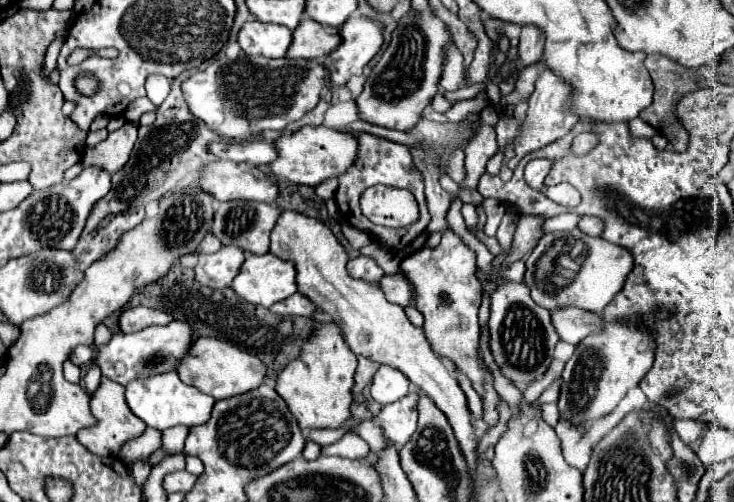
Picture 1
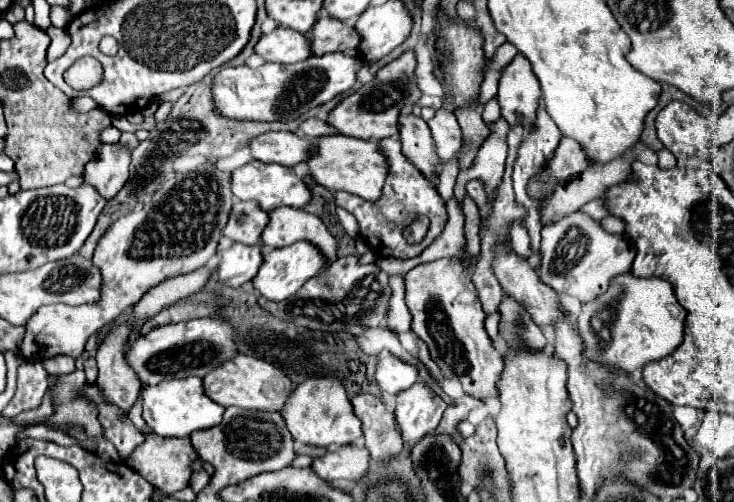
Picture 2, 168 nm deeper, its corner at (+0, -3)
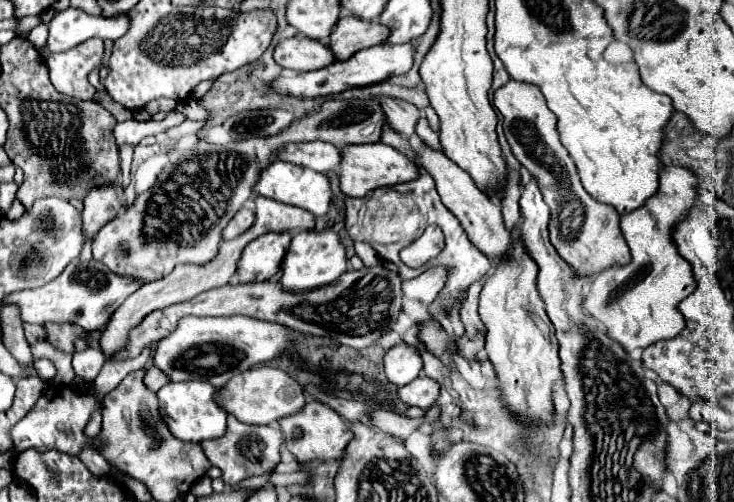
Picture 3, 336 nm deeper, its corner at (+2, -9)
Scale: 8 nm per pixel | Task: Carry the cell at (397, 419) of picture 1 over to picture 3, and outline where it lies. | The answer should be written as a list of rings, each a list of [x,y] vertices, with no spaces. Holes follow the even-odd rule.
[[[417,377],[399,389],[399,397],[407,405],[429,409],[439,397],[439,383],[431,377]]]

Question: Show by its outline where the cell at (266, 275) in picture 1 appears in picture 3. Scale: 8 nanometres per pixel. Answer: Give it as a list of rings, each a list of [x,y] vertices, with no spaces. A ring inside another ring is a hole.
[[[297,229],[281,267],[283,267],[281,285],[285,291],[317,289],[333,283],[347,271],[347,253],[345,247],[341,245],[341,237],[331,229],[323,229],[323,231]]]

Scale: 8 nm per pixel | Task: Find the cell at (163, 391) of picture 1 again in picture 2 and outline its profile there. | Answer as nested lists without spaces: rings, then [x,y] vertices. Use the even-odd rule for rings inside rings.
[[[199,377],[171,379],[153,387],[145,387],[141,391],[141,399],[145,423],[153,429],[153,433],[161,437],[189,437],[197,429],[209,429],[213,425],[219,425],[225,411],[203,393],[203,383]]]

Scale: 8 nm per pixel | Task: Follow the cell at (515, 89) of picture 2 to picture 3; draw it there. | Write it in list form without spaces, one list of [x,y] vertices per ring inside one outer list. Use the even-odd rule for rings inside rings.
[[[511,79],[507,85],[499,87],[494,92],[493,105],[503,117],[503,133],[505,133],[505,139],[507,139],[513,155],[529,171],[529,175],[535,177],[535,181],[539,181],[543,199],[551,209],[551,223],[549,223],[551,243],[555,245],[559,255],[571,267],[575,267],[579,275],[597,275],[607,267],[625,265],[629,261],[629,247],[619,231],[619,213],[615,213],[615,209],[611,209],[611,205],[603,205],[603,203],[591,199],[591,195],[583,189],[577,169],[575,169],[575,163],[571,161],[569,153],[563,149],[559,135],[555,131],[555,115],[547,109],[541,91],[535,85],[527,85],[527,83],[519,83],[519,81]]]

